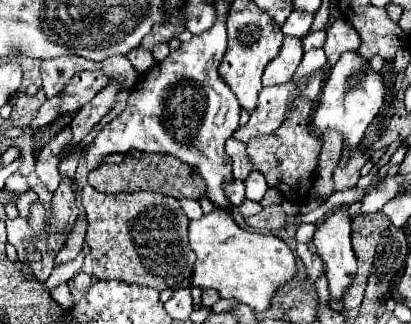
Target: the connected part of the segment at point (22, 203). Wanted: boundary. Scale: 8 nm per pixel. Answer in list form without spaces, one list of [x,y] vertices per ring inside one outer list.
[[[29,190],[29,192],[25,192],[21,198],[17,198],[17,208],[19,208],[19,214],[29,214],[29,210],[31,210],[31,204],[33,202],[37,202],[39,198],[37,198],[37,194],[33,192],[33,190]]]

